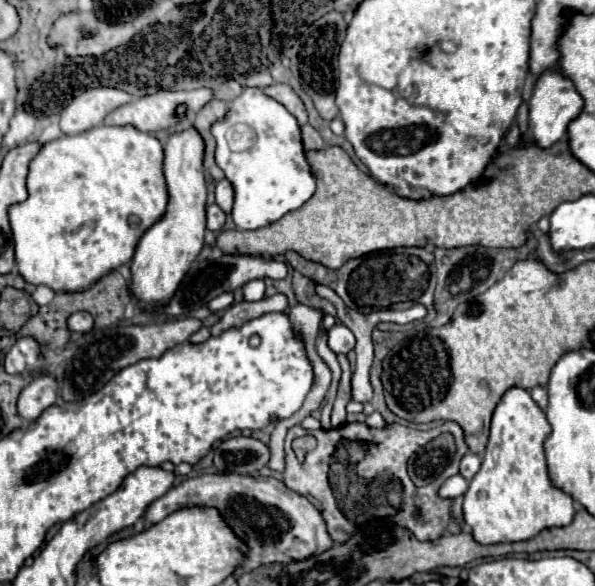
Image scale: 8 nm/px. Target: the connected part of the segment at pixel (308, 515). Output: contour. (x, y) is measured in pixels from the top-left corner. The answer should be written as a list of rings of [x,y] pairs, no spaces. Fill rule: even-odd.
[[[200,475],[188,477],[180,485],[170,487],[166,495],[152,501],[144,513],[144,529],[160,523],[172,511],[182,507],[216,507],[224,515],[226,523],[244,539],[250,547],[250,565],[290,563],[304,561],[312,555],[322,555],[332,549],[334,541],[328,535],[326,523],[316,507],[302,495],[288,491],[288,487],[274,477],[250,477],[250,475]]]

